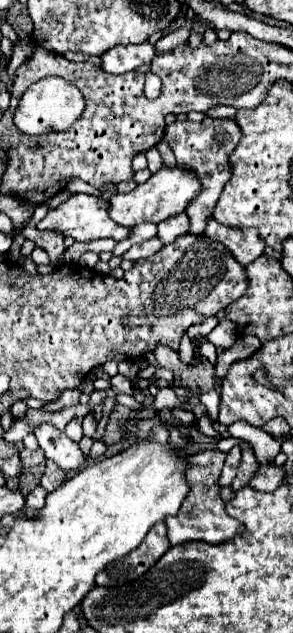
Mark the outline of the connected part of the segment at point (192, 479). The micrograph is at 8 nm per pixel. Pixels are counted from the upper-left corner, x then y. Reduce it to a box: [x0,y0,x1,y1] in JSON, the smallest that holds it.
[164,449,242,545]

